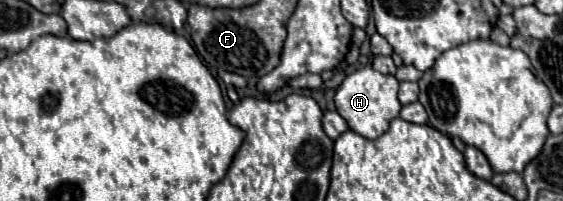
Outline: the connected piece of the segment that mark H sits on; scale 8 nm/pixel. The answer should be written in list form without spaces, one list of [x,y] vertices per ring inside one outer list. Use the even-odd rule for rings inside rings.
[[[365,66],[355,70],[341,82],[333,100],[335,100],[337,112],[353,132],[361,134],[363,138],[375,140],[389,128],[389,122],[399,116],[401,102],[397,100],[397,88],[399,88],[399,82],[395,76],[385,76],[377,72],[373,66]]]

